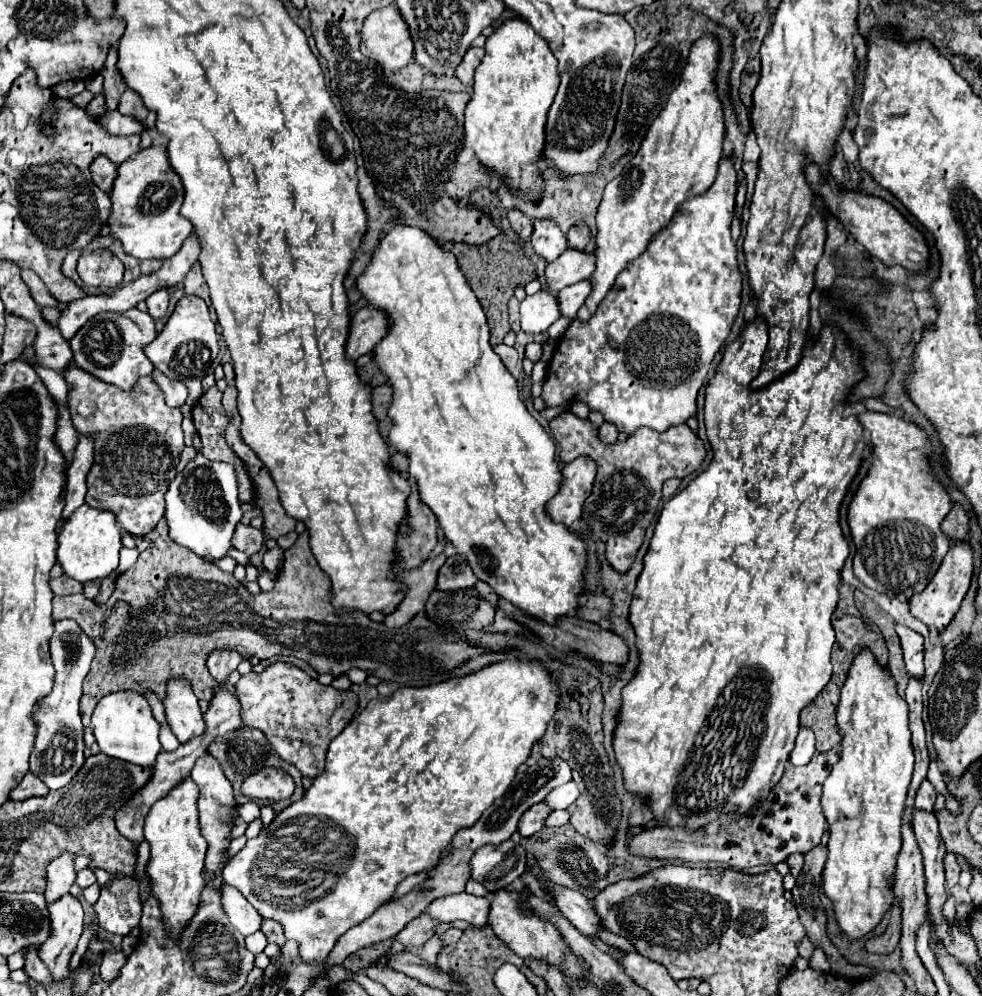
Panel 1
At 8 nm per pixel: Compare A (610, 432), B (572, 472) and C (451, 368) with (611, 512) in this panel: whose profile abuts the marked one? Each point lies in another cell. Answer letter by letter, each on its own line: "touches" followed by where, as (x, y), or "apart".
A: touches (602, 440)
B: touches (594, 478)
C: touches (553, 440)

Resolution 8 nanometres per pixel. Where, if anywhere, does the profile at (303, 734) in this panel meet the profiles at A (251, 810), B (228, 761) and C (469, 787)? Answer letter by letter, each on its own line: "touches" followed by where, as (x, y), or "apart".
A: apart
B: touches (275, 749)
C: touches (325, 757)

